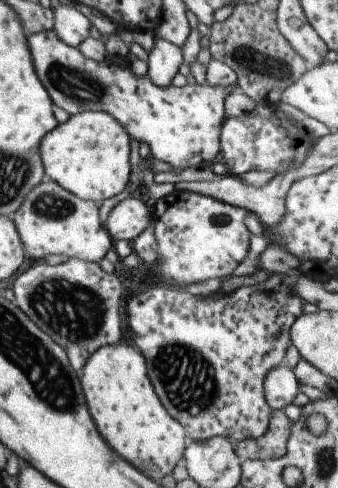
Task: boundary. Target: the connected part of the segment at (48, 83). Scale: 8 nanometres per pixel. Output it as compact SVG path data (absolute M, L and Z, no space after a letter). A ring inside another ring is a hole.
M45 31L35 33L26 38L30 55L32 56L33 68L37 78L44 86L45 92L49 94L51 102L64 110L69 115L76 115L85 111L97 111L107 113L124 126L128 135L135 142L143 142L149 148L149 158L167 162L175 170L185 170L191 166L210 165L220 154L219 131L222 122L227 117L224 111L225 95L233 90L237 84L227 89L221 87L212 87L207 83L198 85L183 85L174 87L157 86L150 81L147 70L145 73L137 76L132 70L129 70L125 64L117 62L96 62L81 54L77 47L65 44L54 32Z

